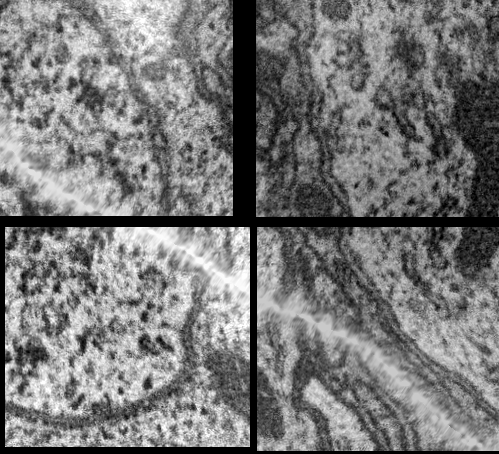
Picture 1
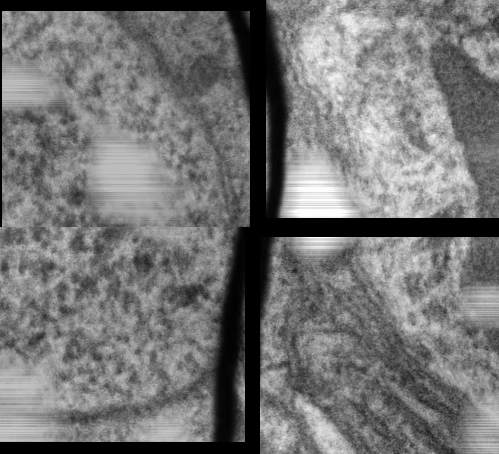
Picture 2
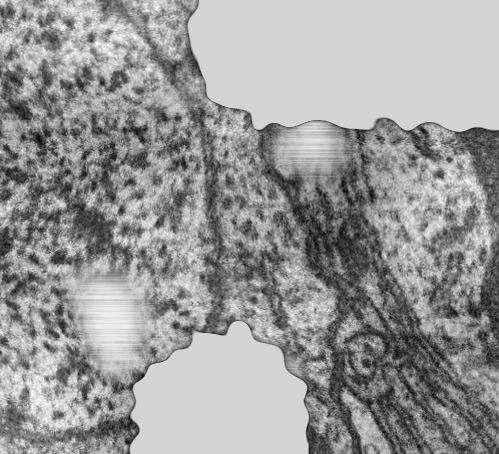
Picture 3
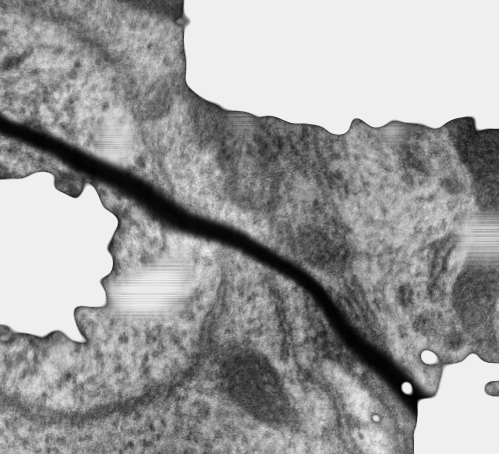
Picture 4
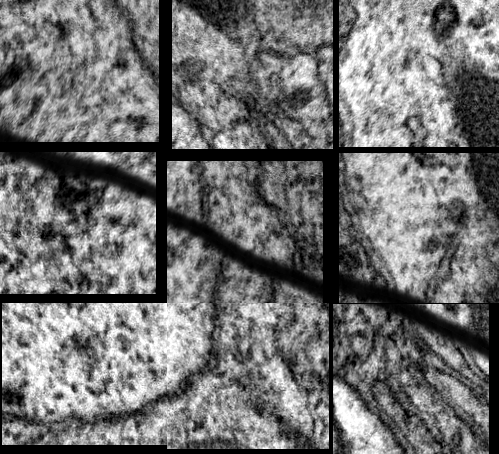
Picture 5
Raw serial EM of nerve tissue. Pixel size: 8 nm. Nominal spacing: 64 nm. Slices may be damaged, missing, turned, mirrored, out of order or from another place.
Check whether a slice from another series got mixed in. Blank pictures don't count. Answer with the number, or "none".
none

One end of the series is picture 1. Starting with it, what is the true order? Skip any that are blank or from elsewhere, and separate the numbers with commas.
1, 4, 2, 3, 5

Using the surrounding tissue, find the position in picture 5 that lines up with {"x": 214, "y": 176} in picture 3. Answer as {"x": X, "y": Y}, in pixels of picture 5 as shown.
{"x": 202, "y": 199}

